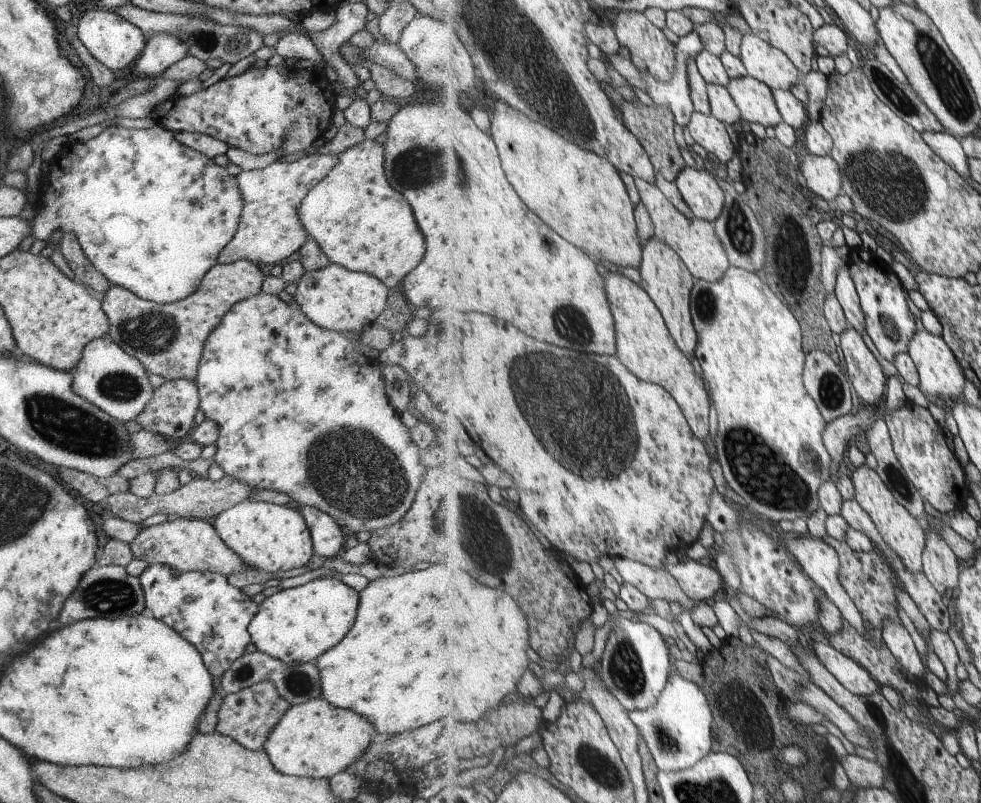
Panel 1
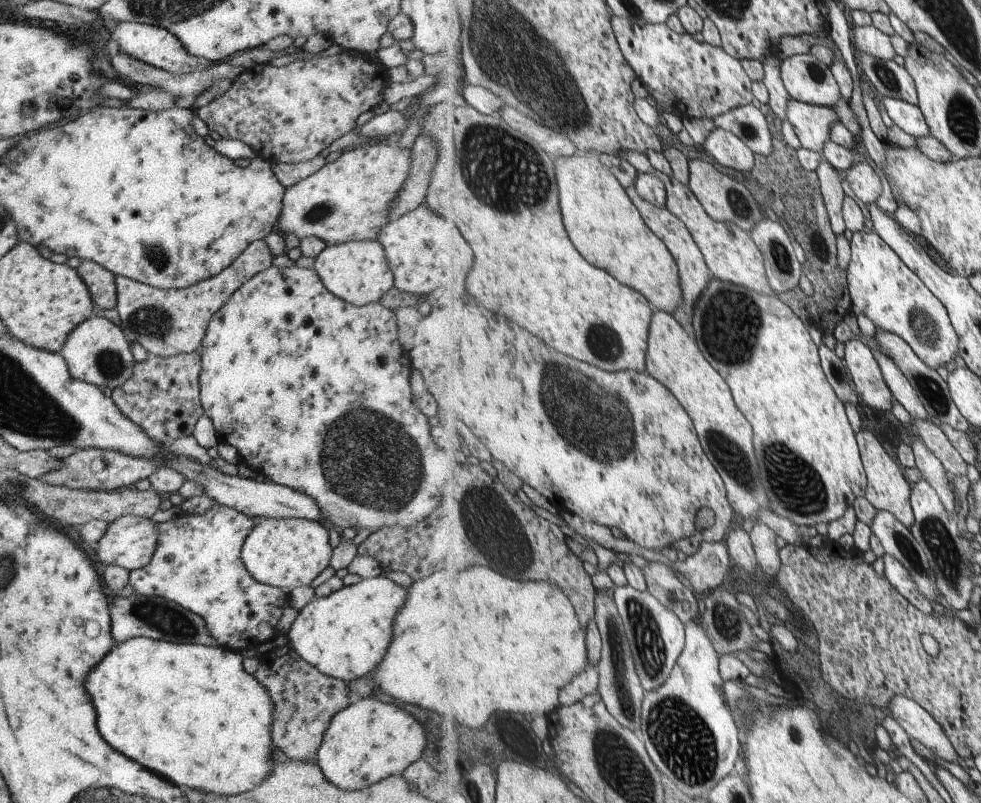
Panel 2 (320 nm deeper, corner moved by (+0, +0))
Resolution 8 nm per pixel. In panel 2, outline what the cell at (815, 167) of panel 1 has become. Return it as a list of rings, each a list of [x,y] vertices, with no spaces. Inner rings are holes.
[[[857,162],[843,173],[854,194],[867,206],[881,198],[883,194],[883,178],[877,174],[873,166],[865,162]]]

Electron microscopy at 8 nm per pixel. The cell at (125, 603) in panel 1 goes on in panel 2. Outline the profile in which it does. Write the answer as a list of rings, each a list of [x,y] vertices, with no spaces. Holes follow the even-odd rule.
[[[106,586],[103,592],[113,600],[108,605],[110,616],[110,633],[114,642],[122,643],[133,637],[147,637],[158,641],[169,641],[172,643],[193,643],[215,647],[218,642],[209,634],[206,624],[190,610],[181,608],[173,601],[161,597],[146,597],[131,593],[123,598],[119,593],[112,593]]]

